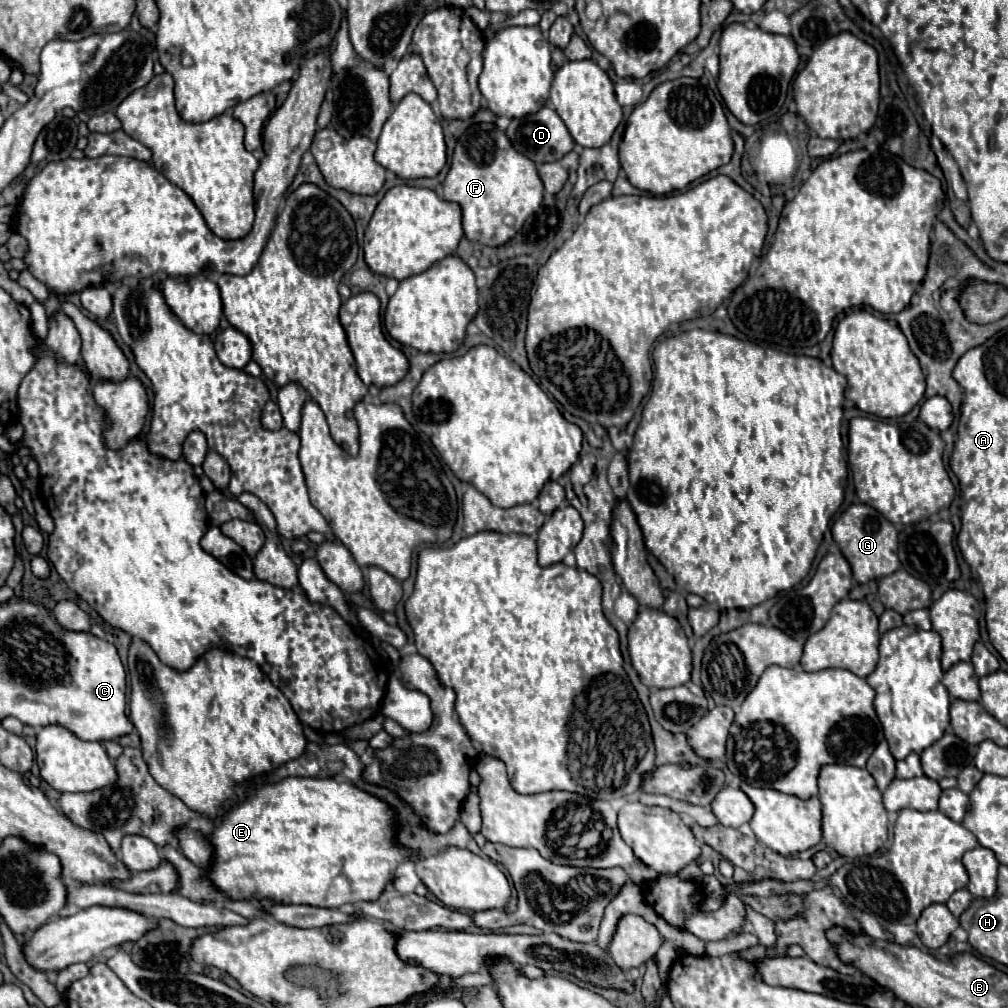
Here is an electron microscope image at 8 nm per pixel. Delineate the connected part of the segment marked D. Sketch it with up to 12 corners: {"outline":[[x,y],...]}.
{"outline":[[549,106],[513,118],[505,132],[535,164],[575,146]]}

